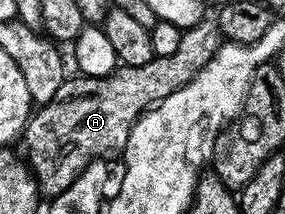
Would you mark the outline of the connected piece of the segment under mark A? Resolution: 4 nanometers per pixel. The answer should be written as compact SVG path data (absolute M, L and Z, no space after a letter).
M205 18L183 32L174 54L155 55L149 62L132 68L119 66L103 77L75 74L72 80L71 77L64 79L57 94L32 115L25 129L27 152L31 155L29 167L40 193L47 198L59 196L91 160L107 154L103 152L122 150L135 120L190 81L207 64L220 43L218 23Z

